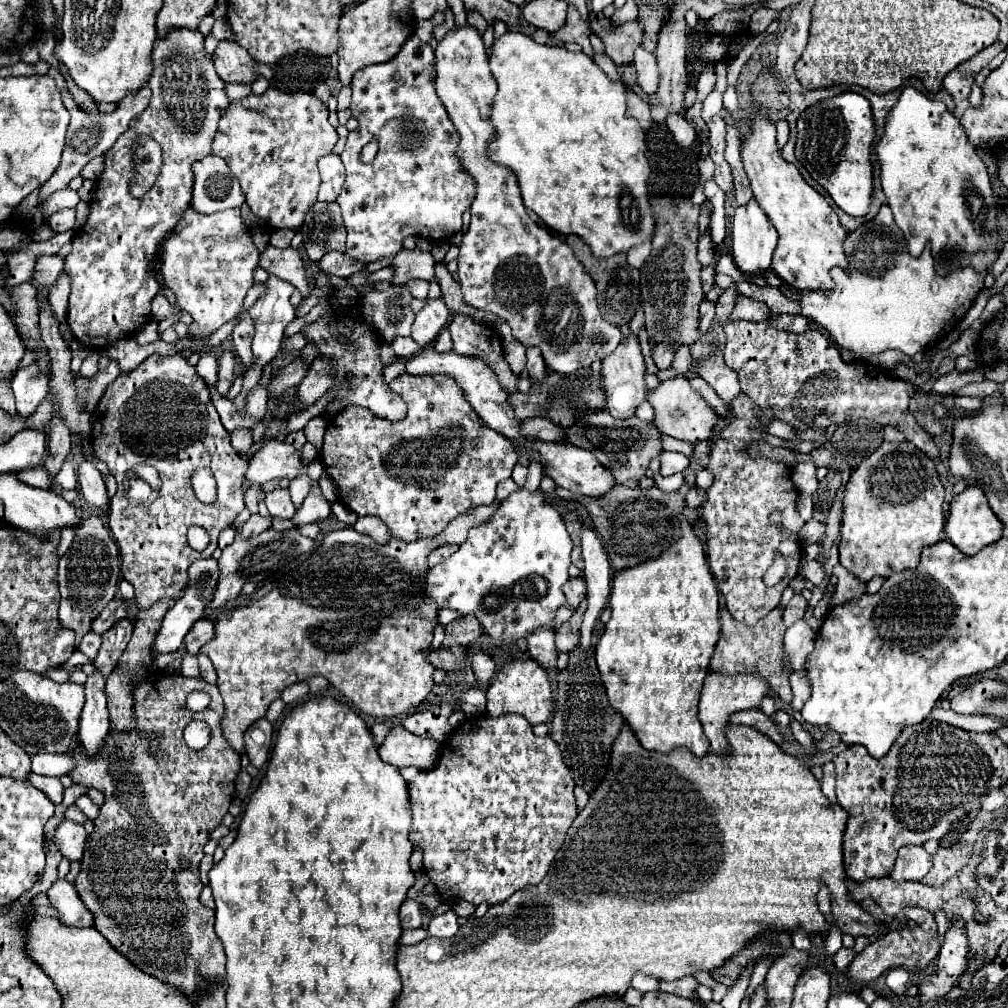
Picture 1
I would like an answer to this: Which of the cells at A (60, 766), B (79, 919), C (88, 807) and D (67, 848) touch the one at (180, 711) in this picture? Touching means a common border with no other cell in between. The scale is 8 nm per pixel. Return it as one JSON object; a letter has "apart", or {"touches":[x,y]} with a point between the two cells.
{"A":{"touches":[75,760]},"B":{"touches":[85,904]},"C":{"touches":[98,813]},"D":{"touches":[84,847]}}

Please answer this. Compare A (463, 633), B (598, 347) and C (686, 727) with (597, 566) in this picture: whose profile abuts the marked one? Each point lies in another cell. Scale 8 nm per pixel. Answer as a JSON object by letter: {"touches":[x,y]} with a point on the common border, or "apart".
{"A":"apart","B":"apart","C":{"touches":[610,589]}}

